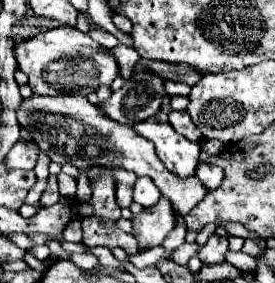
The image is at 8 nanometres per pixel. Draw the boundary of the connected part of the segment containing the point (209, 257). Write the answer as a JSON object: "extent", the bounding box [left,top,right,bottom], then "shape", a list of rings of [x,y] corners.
{"extent":[198,233,228,265],"shape":[[[214,233],[214,235],[210,237],[210,241],[200,249],[198,257],[200,257],[200,261],[202,261],[204,265],[216,265],[216,263],[224,263],[224,261],[226,261],[226,259],[224,259],[226,251],[228,251],[228,241],[226,241],[226,237]]]}

